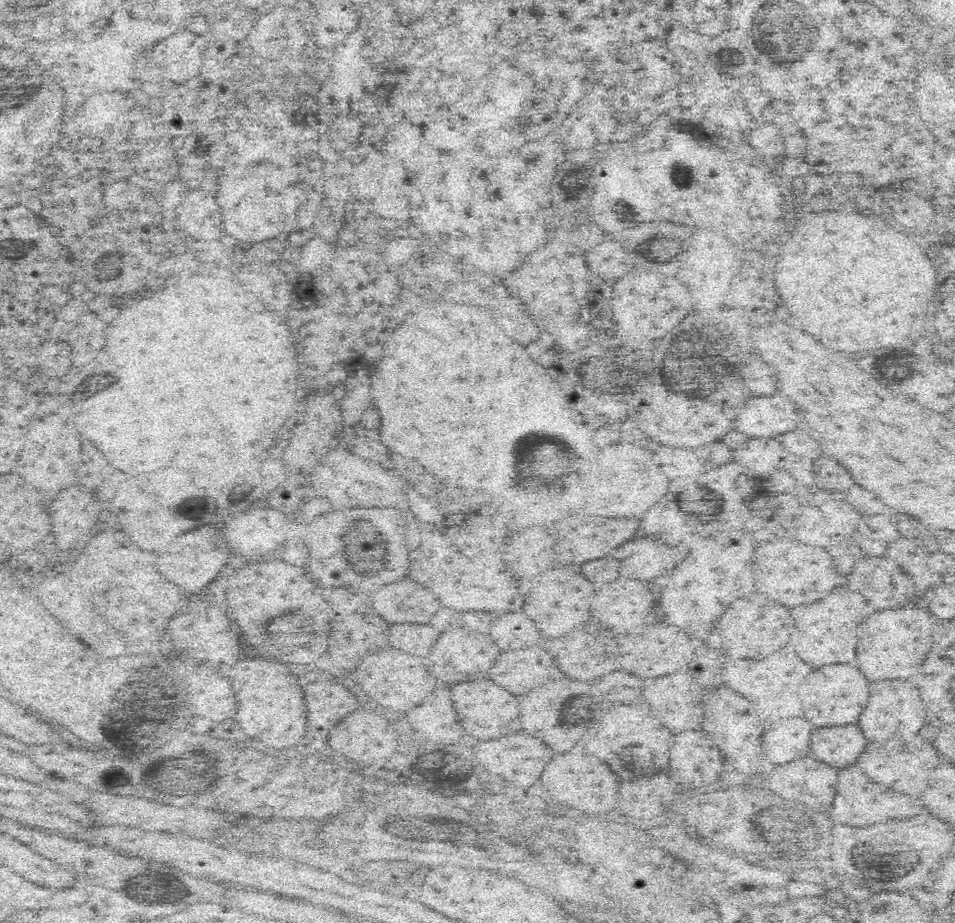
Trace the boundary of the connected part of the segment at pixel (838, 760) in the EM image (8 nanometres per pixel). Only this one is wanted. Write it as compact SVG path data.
M855 724L840 728L816 728L809 732L809 754L829 766L854 767L856 757L868 744Z

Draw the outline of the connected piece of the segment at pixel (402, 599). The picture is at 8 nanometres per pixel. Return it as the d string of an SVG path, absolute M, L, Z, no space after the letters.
M408 578L373 590L369 593L369 606L387 625L425 625L442 605L431 592Z

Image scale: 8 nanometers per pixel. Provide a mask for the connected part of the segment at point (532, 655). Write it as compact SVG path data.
M540 643L515 651L501 651L496 660L493 660L487 676L487 680L517 698L533 691L536 687L558 679L562 679L562 673Z

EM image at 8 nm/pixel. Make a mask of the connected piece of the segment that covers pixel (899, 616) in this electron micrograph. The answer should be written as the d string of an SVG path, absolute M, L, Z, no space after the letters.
M920 606L872 612L856 630L856 662L870 680L914 680L927 655L934 621Z

